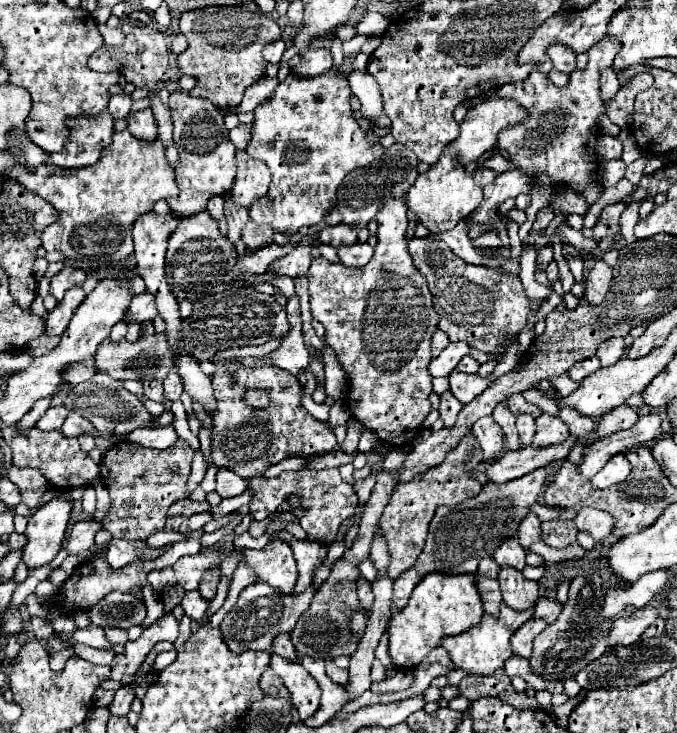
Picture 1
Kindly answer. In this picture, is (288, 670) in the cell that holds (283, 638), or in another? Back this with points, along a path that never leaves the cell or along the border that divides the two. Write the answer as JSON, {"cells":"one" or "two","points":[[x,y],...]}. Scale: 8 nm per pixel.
{"cells":"two","points":[[271,653],[275,653],[276,655],[283,657],[284,659],[295,661]]}

